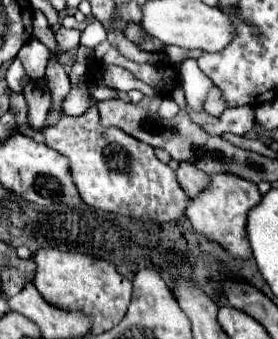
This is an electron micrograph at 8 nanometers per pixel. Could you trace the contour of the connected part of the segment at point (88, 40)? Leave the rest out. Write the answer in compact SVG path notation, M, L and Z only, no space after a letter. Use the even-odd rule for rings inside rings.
M95 21L95 23L91 23L85 31L83 31L83 35L81 35L81 45L85 45L85 47L97 47L99 43L103 43L107 39L107 31L103 29L103 25L99 23L99 21Z

